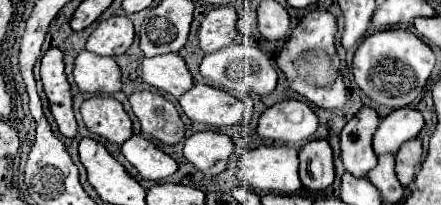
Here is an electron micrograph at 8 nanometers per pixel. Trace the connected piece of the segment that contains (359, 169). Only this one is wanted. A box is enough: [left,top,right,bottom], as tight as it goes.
[341,107,379,177]

